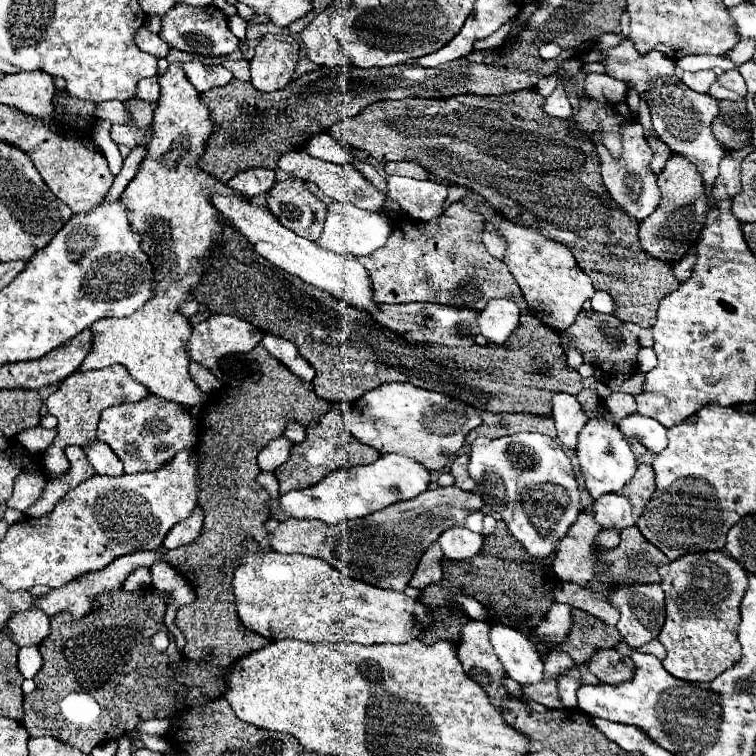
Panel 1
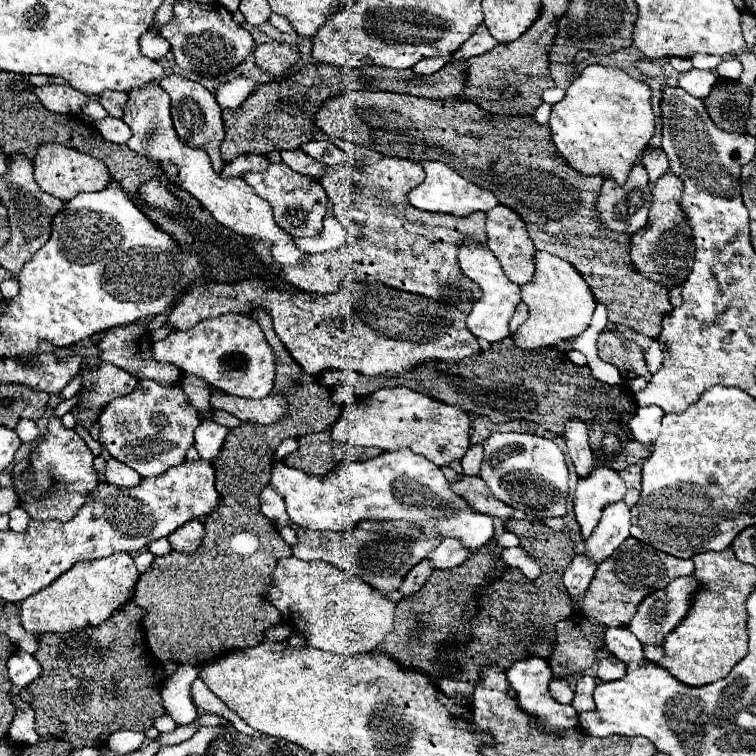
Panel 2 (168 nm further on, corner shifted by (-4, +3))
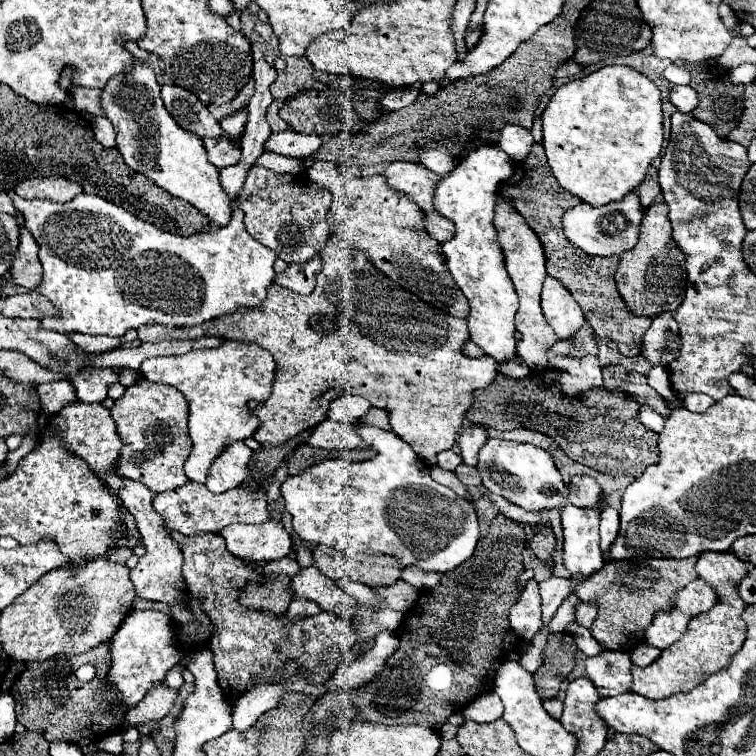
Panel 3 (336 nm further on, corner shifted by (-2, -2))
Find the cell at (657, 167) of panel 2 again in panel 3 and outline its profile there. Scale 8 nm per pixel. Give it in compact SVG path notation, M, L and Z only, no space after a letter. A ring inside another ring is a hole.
M650 166L646 178L642 180L642 186L638 186L638 196L640 196L640 204L644 208L648 208L650 204L654 204L660 196L660 186L658 186L658 168Z

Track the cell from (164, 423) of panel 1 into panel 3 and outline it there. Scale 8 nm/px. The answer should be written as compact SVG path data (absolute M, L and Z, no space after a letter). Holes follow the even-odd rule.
M140 378L140 382L126 388L126 394L114 402L110 414L116 422L118 436L122 438L118 474L142 482L152 492L174 490L188 482L182 464L192 450L188 436L190 408L186 406L186 398L180 390Z

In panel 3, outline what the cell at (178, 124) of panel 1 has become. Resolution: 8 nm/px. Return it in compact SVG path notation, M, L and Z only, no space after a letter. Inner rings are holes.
M162 86L162 100L178 126L198 138L220 138L224 134L220 122L192 92L180 86Z

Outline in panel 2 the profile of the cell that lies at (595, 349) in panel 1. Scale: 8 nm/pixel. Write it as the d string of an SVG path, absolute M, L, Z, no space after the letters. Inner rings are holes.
M604 331L598 339L598 357L606 363L616 365L620 373L626 377L628 373L632 373L632 377L644 377L646 381L652 377L640 347L624 339L622 333Z

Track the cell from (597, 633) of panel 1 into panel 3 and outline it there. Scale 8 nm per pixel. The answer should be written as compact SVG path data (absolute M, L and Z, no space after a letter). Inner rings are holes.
M566 632L550 634L548 644L546 644L546 658L542 668L534 672L534 682L538 688L538 694L542 698L554 698L560 690L562 680L572 672L576 666L576 656L578 656L578 646L574 646L574 636Z

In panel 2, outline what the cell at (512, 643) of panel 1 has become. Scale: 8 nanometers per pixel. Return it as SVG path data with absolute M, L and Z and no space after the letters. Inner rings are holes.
M540 657L516 661L510 665L510 669L506 669L506 679L510 687L516 691L516 703L522 707L526 715L540 719L540 723L544 723L544 731L552 731L554 735L564 735L566 731L578 727L578 713L574 711L574 707L554 701L548 691L548 683L552 681L552 671L550 671L548 661Z

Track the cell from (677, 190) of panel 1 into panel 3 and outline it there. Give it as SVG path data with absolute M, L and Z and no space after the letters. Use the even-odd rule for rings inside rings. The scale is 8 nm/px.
M658 200L654 206L650 206L650 210L644 210L638 244L622 254L614 278L618 292L634 314L654 318L662 312L674 312L680 306L686 290L686 256L682 250L678 250L678 244L672 238L666 202Z

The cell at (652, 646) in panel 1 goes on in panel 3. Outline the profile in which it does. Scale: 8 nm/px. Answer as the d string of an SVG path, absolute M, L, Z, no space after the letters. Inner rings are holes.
M642 642L642 644L638 644L638 646L630 652L630 656L632 656L632 662L634 662L634 664L638 664L638 666L648 666L648 664L652 664L652 662L660 656L660 650L654 648L654 646L646 646L646 644Z

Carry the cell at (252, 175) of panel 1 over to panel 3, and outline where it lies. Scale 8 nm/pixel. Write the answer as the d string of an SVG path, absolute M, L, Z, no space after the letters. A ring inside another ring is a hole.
M222 136L220 140L212 140L212 138L202 138L204 142L204 148L208 152L208 158L210 162L222 170L222 168L228 168L228 166L234 166L240 162L240 150L226 138Z

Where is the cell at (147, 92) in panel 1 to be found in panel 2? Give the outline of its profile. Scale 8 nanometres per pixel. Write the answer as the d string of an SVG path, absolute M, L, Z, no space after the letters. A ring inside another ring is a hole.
M146 85L142 89L132 89L132 93L128 93L128 101L124 105L122 119L132 129L132 137L126 141L126 145L134 153L150 159L152 163L176 165L178 167L178 185L184 191L188 191L192 197L196 197L200 201L200 205L204 209L208 209L216 221L220 221L220 225L224 225L244 237L272 241L272 245L274 245L272 255L280 265L304 263L306 253L296 249L292 237L288 237L288 233L284 233L276 225L270 205L262 197L258 197L254 193L254 189L250 189L242 177L222 177L220 173L216 173L212 169L210 157L204 153L202 147L190 147L184 141L180 141L178 133L174 131L172 119L170 119L170 97L168 97L168 93L164 93L164 89L160 85Z

